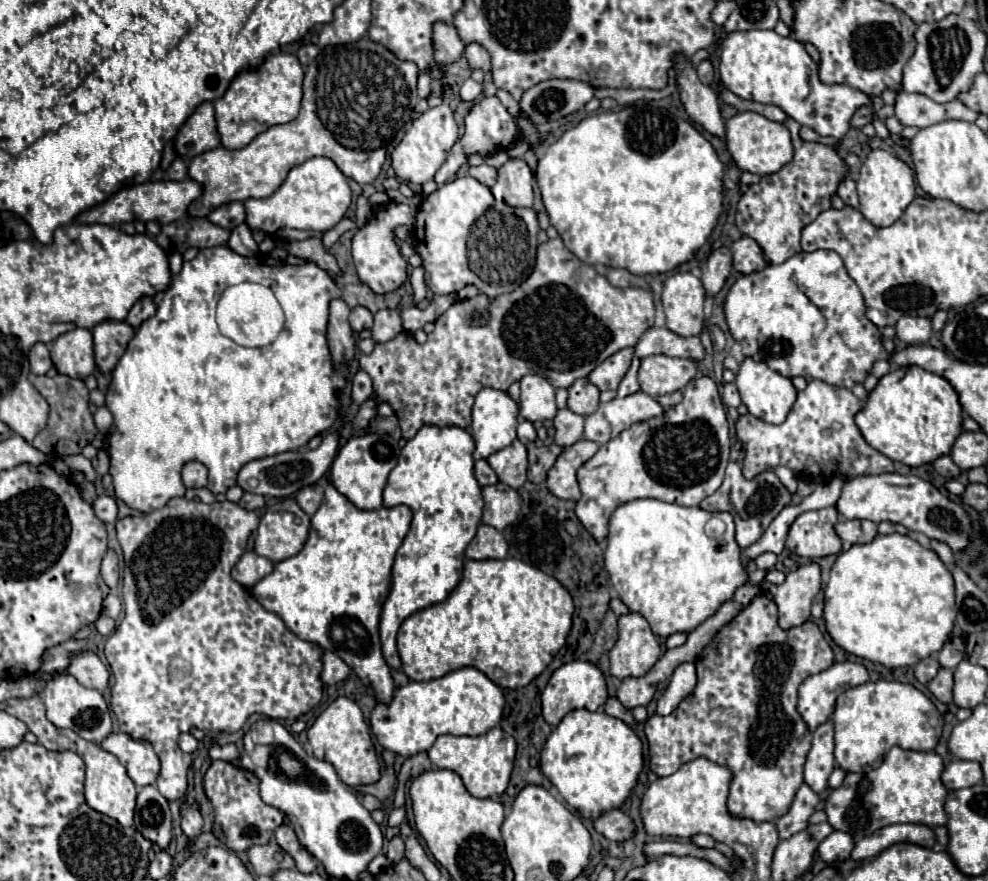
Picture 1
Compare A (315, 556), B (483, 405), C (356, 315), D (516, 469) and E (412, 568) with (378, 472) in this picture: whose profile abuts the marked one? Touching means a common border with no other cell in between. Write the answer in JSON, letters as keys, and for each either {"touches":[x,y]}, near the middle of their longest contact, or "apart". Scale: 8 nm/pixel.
{"A":{"touches":[351,501]},"B":"apart","C":"apart","D":"apart","E":{"touches":[389,475]}}

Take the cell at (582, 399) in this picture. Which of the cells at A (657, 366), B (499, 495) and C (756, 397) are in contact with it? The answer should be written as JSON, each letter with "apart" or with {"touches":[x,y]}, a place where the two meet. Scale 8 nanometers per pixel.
{"A":"apart","B":"apart","C":"apart"}

